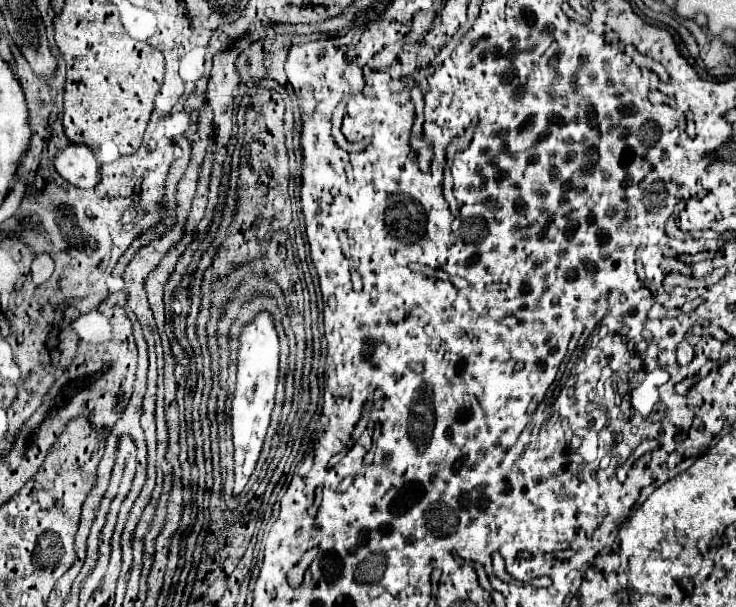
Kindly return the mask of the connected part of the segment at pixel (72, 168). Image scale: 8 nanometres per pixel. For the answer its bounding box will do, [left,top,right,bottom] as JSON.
[53,144,99,188]

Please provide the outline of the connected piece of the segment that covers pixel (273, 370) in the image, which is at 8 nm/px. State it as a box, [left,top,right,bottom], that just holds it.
[231,310,279,496]

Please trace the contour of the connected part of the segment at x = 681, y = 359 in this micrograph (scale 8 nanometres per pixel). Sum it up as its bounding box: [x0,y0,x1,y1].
[676,340,694,364]

